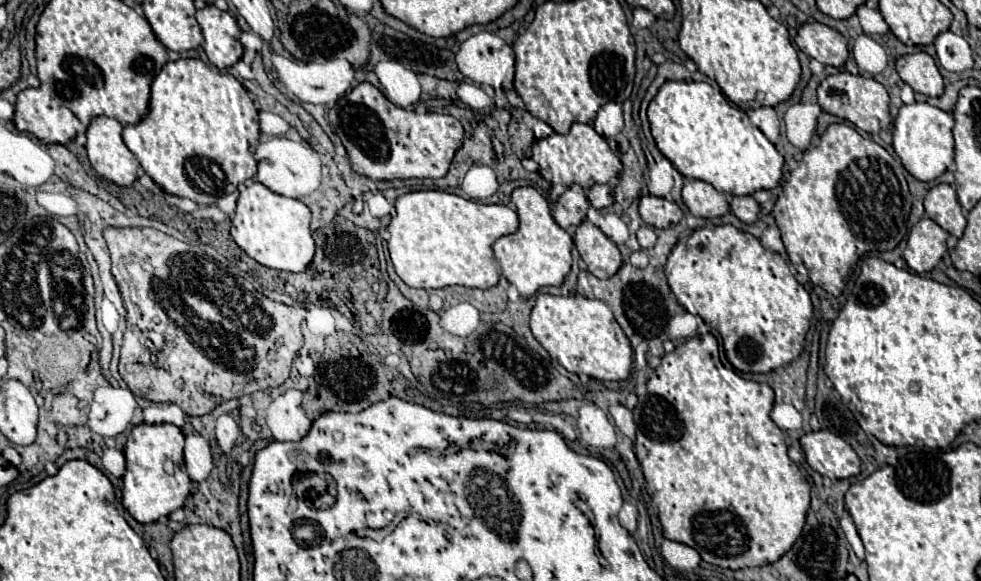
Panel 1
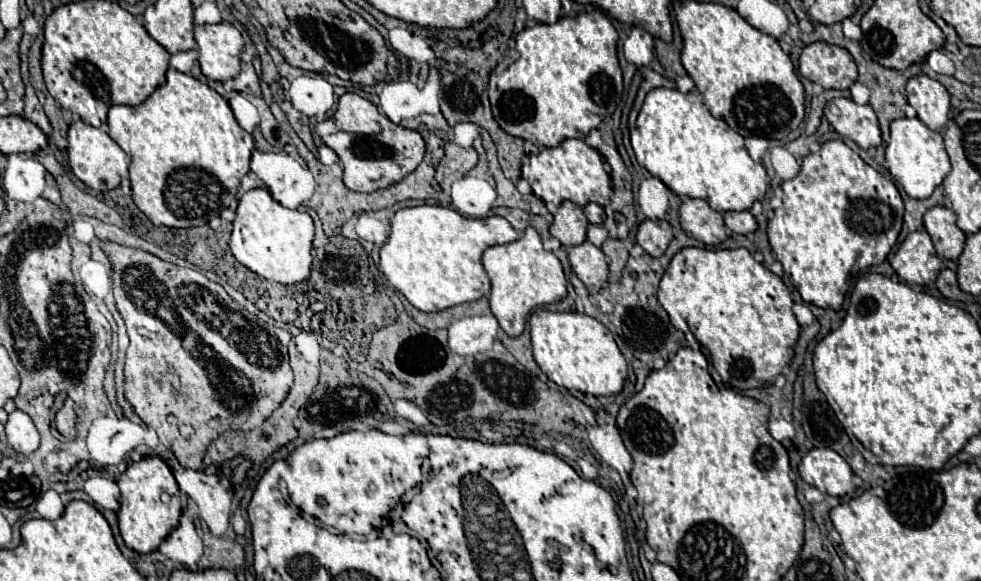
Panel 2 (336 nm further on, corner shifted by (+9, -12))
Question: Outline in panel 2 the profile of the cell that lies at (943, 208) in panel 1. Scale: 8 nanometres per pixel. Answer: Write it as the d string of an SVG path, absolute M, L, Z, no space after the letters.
M933 206L925 212L923 224L933 238L939 258L957 260L965 246L965 234L955 224L955 212L945 206Z

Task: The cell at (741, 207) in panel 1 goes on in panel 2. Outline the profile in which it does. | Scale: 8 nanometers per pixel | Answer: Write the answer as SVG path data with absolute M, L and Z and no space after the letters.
M747 210L725 212L723 218L725 218L725 226L735 234L749 234L749 232L757 230L757 220Z

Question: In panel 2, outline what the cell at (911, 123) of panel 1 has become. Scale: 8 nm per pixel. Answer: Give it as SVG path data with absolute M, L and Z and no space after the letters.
M899 118L891 122L891 138L887 144L885 160L891 176L905 188L911 198L929 198L951 170L943 136L929 130L919 118Z

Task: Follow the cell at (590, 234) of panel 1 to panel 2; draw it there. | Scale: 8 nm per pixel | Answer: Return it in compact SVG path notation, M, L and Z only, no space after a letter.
M585 240L579 246L567 248L567 254L569 254L569 264L573 272L587 286L589 292L599 292L601 288L607 286L609 268L607 268L605 254L601 252L601 248Z

